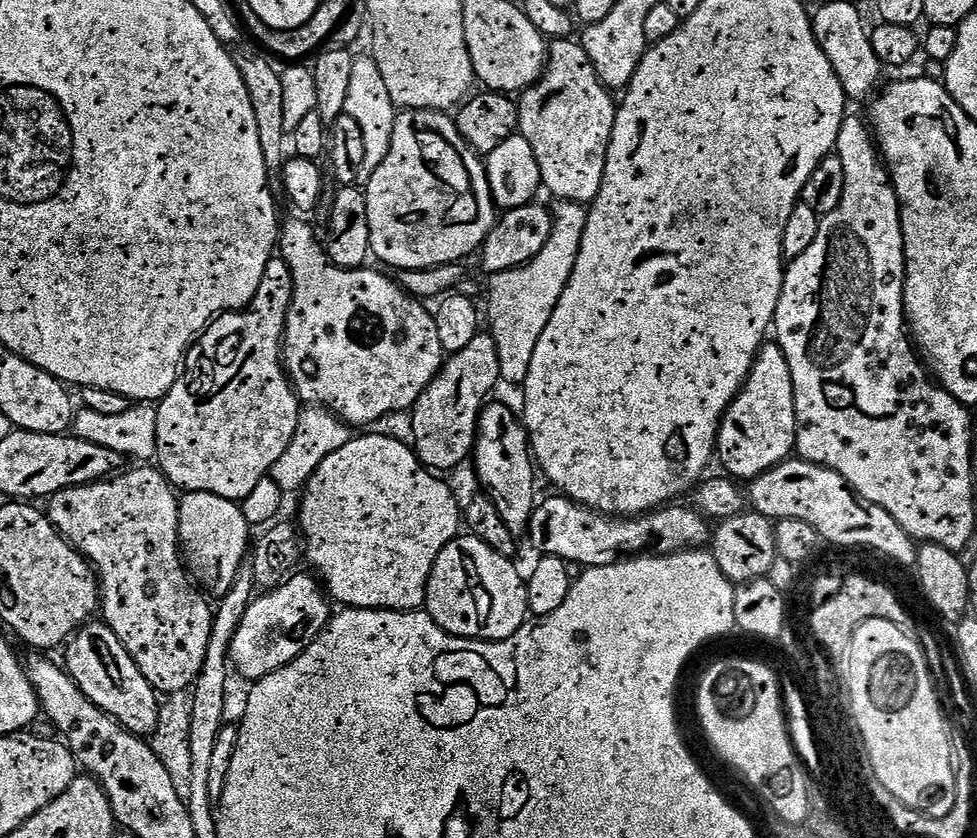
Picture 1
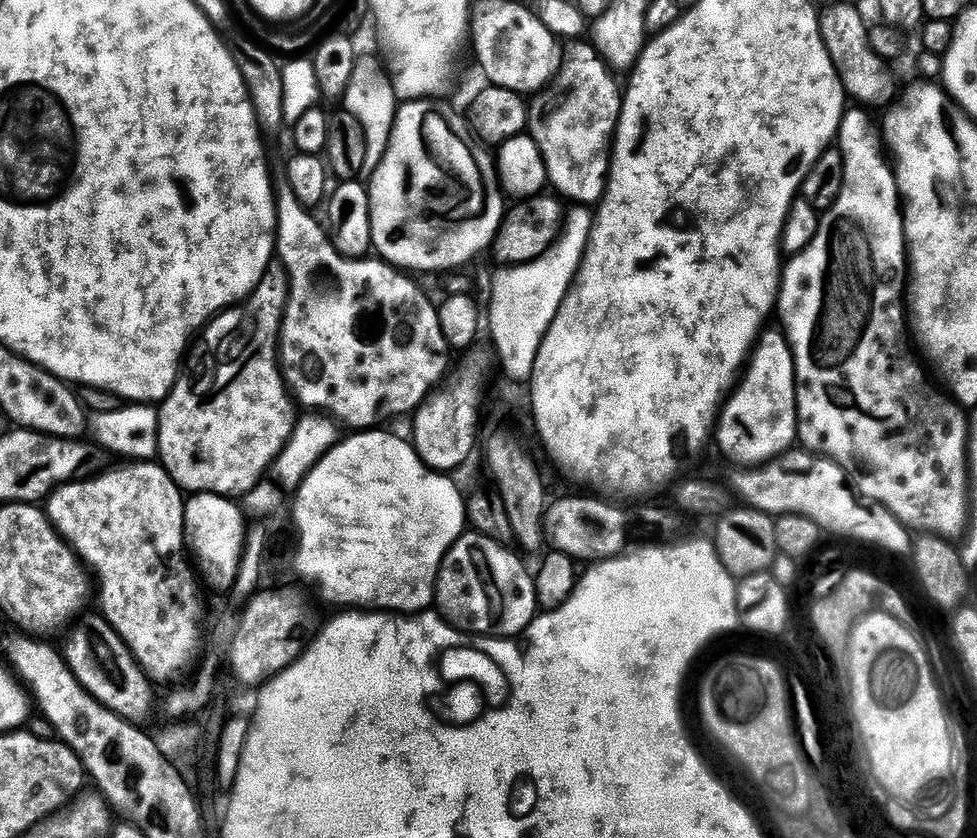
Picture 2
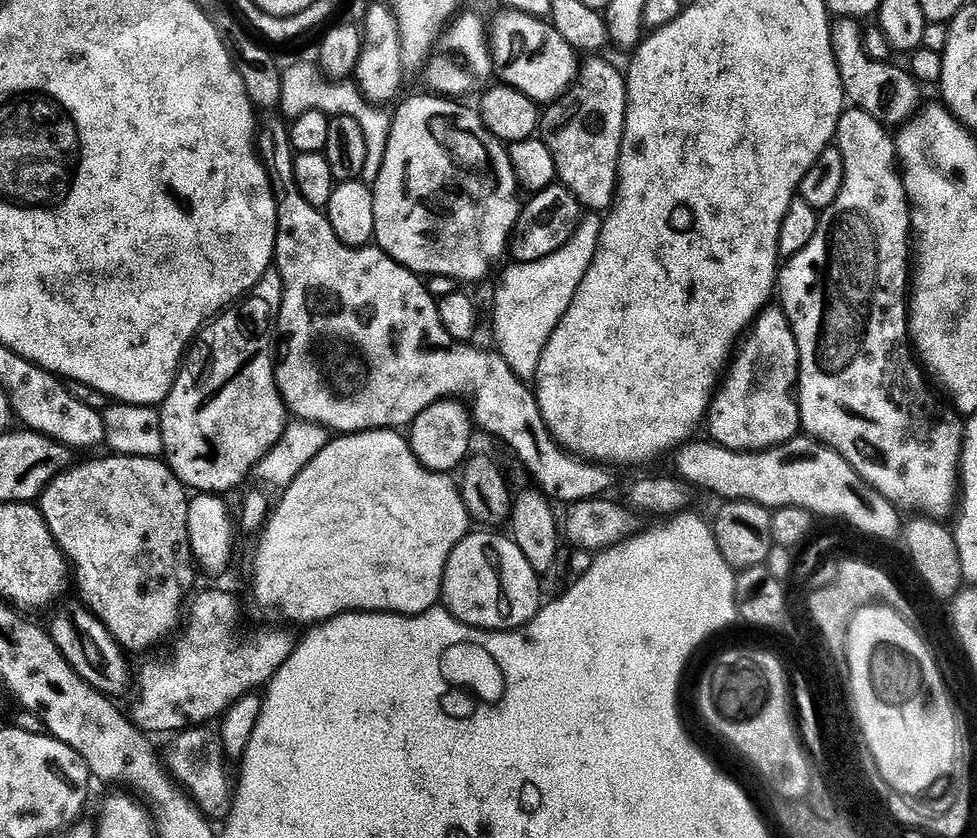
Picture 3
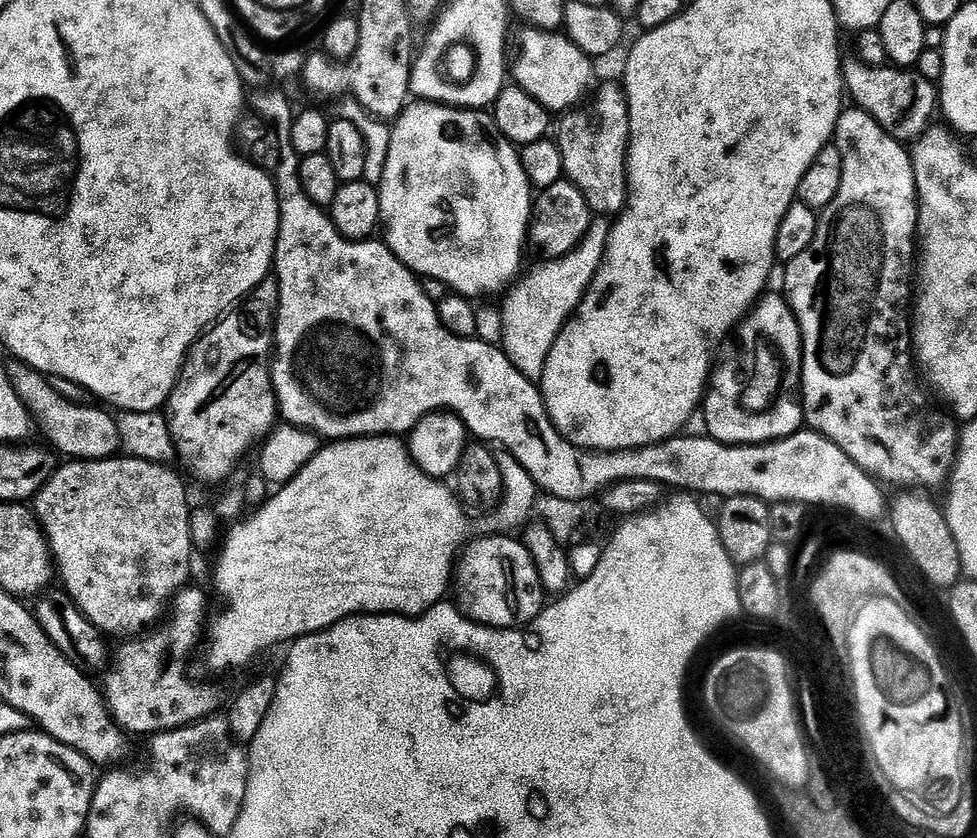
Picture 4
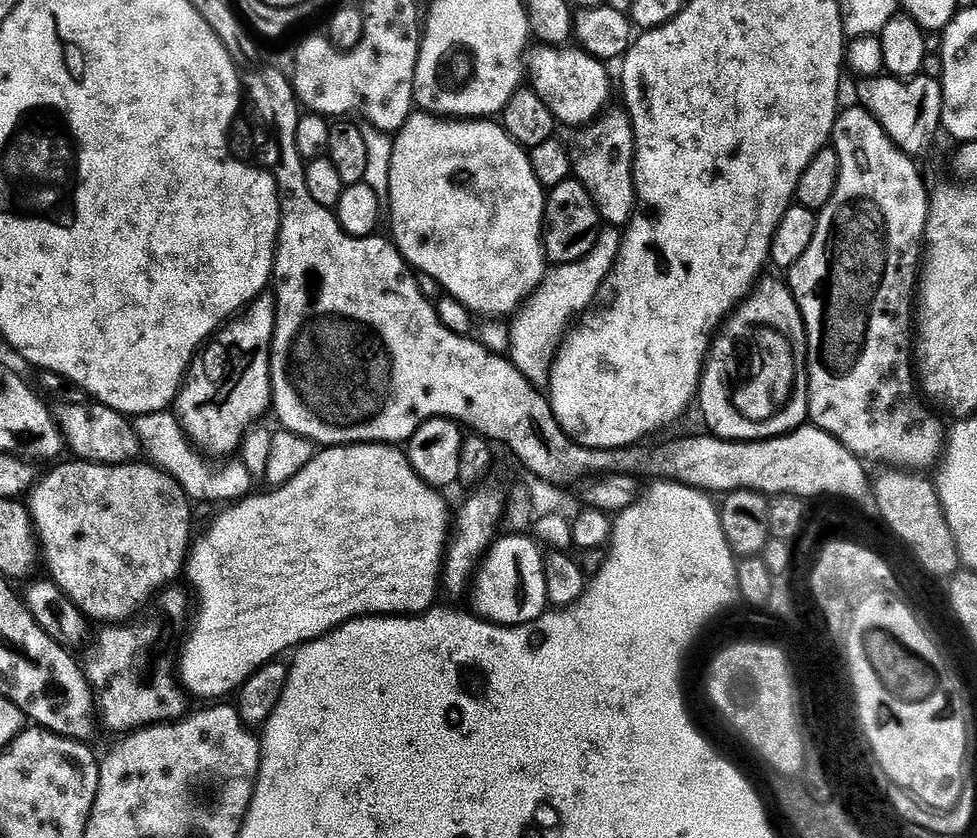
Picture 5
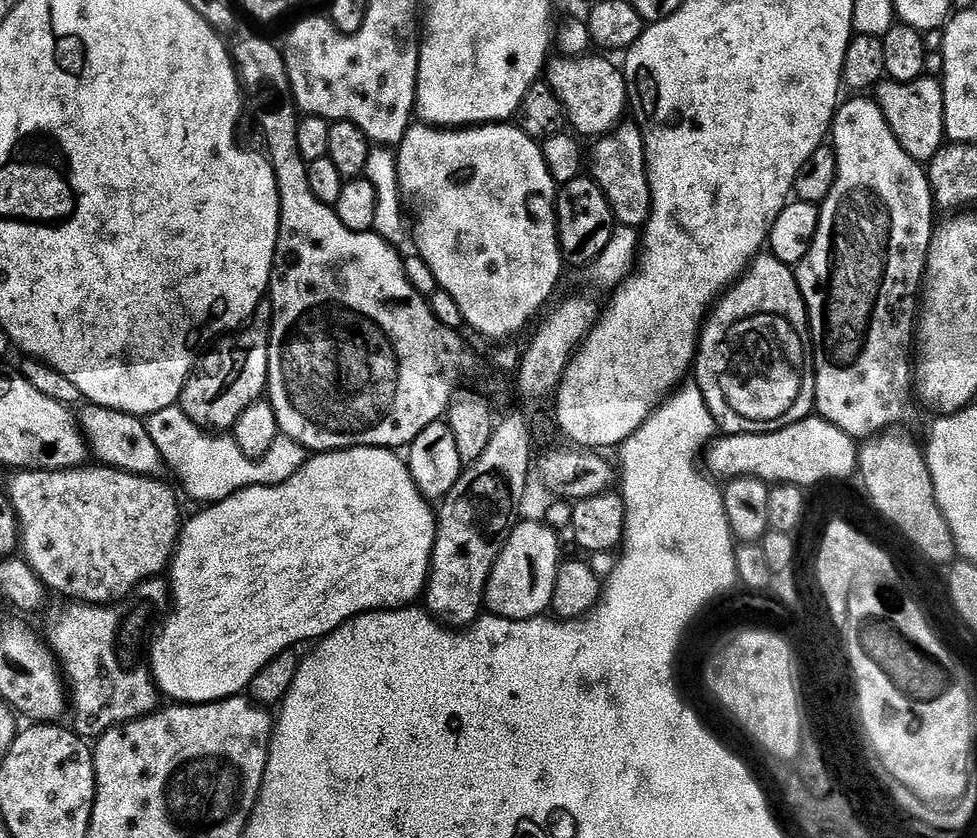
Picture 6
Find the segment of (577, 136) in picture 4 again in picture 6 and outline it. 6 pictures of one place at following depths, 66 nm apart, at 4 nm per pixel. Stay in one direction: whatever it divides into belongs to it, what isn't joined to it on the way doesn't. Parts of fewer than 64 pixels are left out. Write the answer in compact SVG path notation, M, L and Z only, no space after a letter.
M621 122L612 129L611 132L599 137L595 141L596 144L592 148L592 157L587 157L586 164L592 167L590 171L591 179L602 190L602 194L606 194L606 198L612 207L612 214L616 217L621 225L632 227L634 229L643 229L648 222L648 216L652 212L652 195L650 194L650 182L648 181L648 172L644 168L646 166L646 158L644 157L644 139L640 133L640 127L634 122Z

